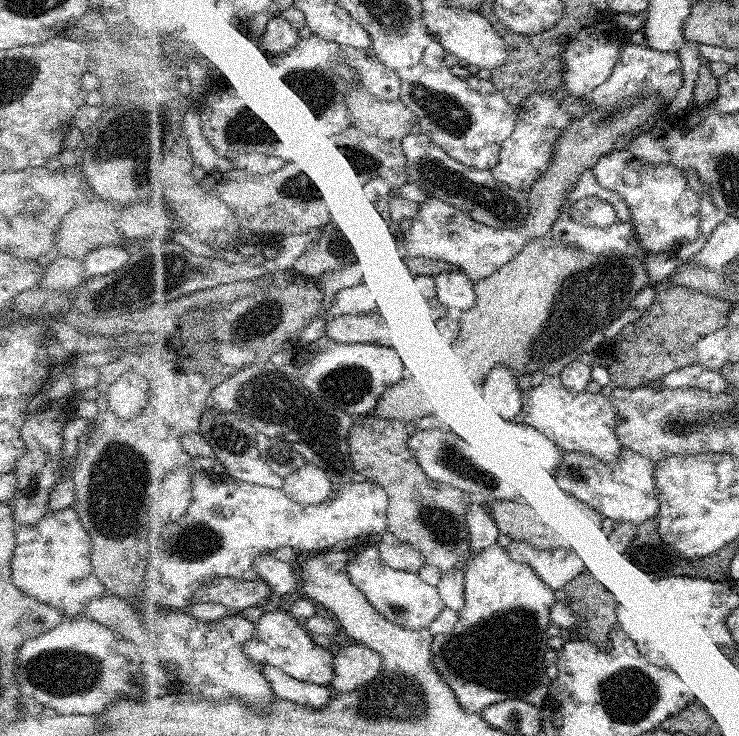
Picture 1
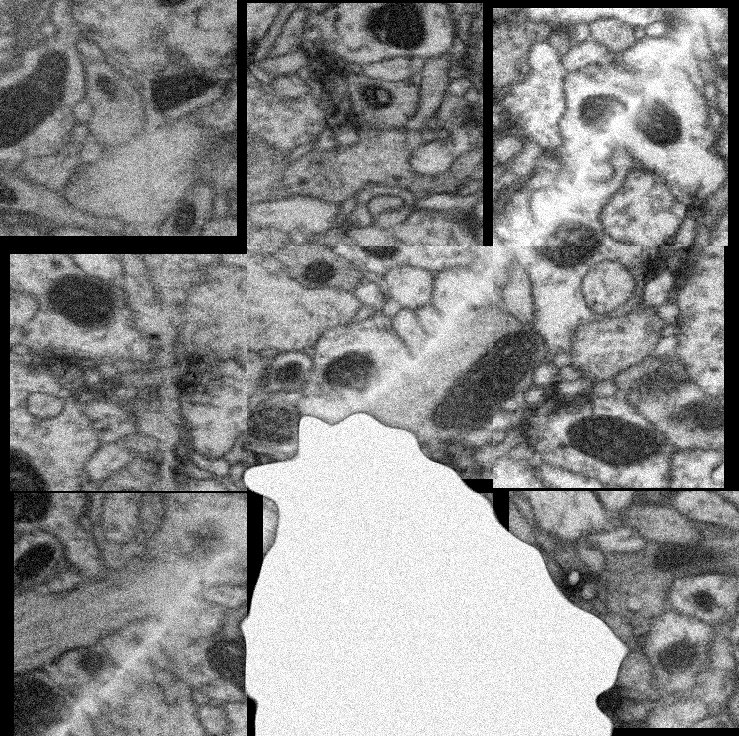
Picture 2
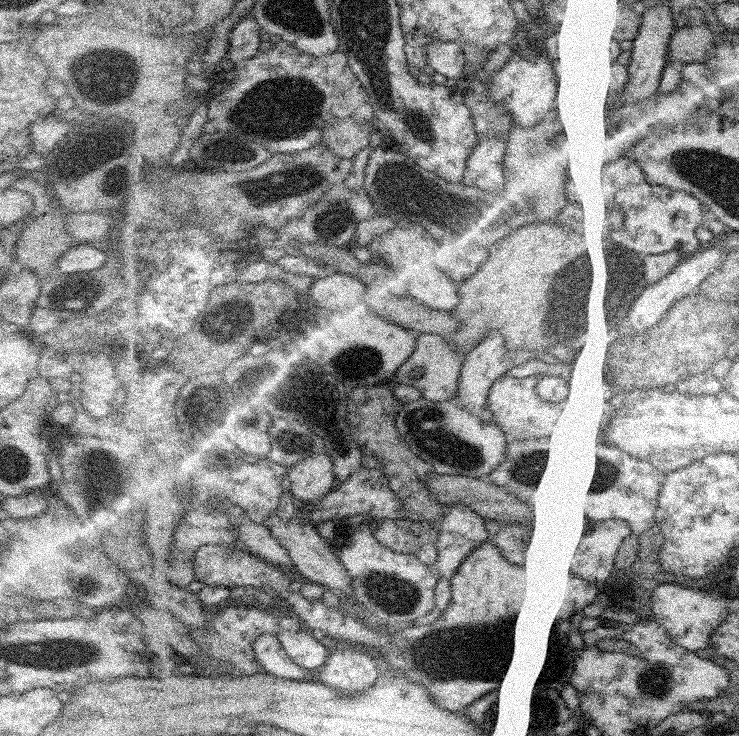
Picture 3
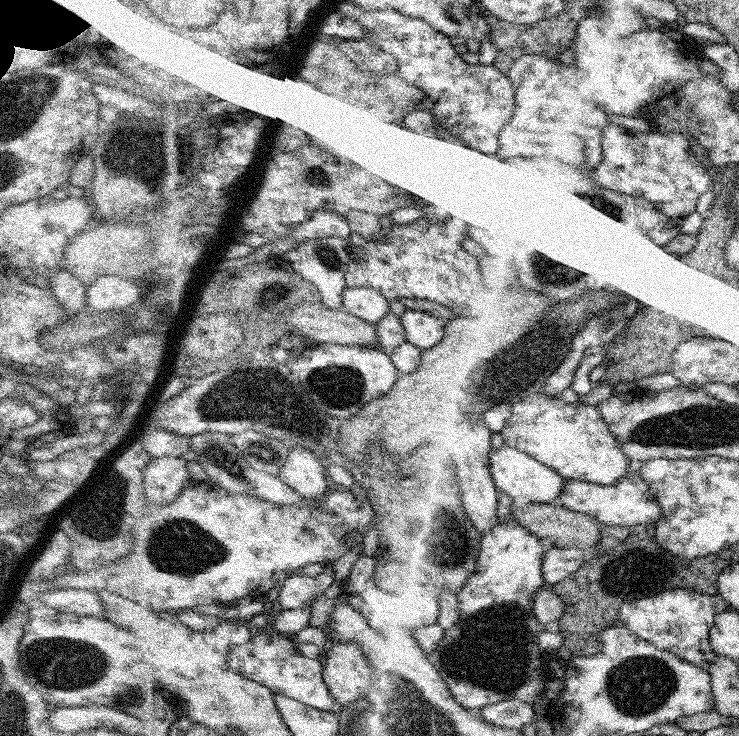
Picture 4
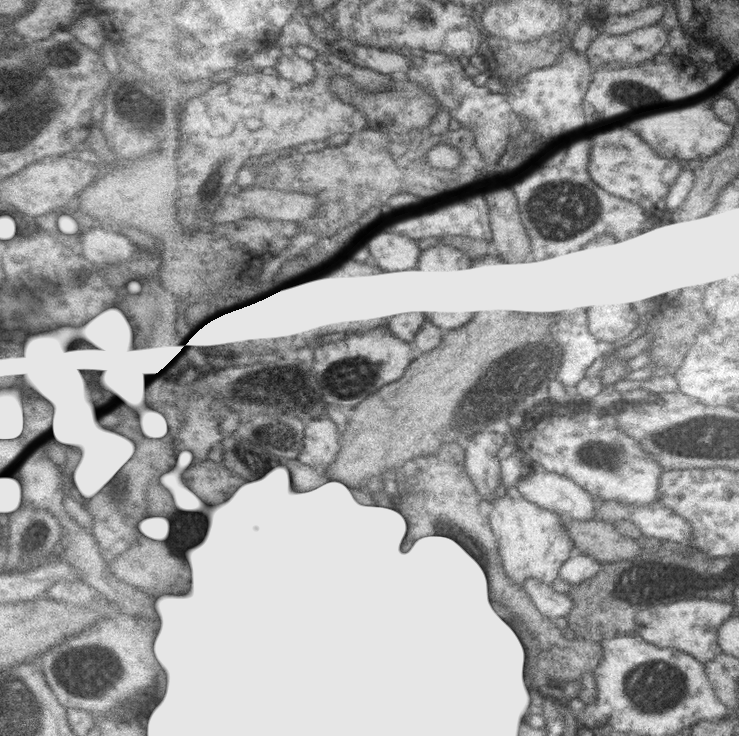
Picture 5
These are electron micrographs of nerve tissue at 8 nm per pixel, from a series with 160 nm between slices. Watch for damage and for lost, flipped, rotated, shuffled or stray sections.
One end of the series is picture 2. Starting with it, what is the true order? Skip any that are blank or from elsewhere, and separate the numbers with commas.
2, 5, 4, 1, 3

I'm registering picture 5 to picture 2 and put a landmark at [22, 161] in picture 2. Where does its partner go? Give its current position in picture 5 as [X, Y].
[41, 161]

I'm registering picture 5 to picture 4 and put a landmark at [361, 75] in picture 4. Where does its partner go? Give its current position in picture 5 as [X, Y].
[378, 101]

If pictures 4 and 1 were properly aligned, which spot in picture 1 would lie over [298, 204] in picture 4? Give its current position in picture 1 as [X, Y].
[315, 209]

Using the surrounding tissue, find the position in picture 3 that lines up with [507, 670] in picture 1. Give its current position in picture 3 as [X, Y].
[506, 658]

